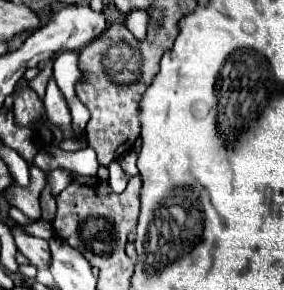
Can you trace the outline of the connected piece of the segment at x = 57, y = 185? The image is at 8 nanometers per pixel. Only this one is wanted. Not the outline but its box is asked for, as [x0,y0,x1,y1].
[47,169,71,195]

